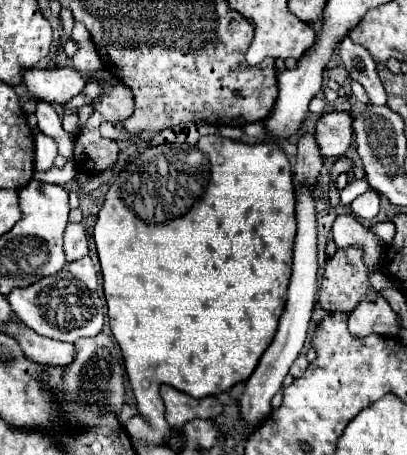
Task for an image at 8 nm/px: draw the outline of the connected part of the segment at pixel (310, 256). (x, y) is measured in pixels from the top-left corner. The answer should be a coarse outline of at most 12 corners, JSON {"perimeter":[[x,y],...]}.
{"perimeter":[[296,185],[288,301],[246,381],[240,415],[260,425],[304,347],[318,293],[318,221]]}

